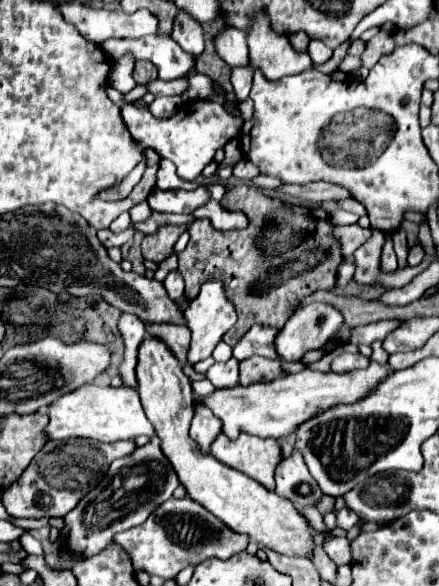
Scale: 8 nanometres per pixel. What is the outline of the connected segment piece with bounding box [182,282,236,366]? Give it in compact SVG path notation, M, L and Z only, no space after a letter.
M206 282L206 284L202 284L202 290L200 290L198 298L192 300L182 314L184 314L186 326L192 332L192 342L190 342L190 348L188 348L188 354L186 354L186 362L192 364L192 366L196 362L208 358L212 354L214 346L222 340L222 336L236 324L236 312L234 312L234 306L226 300L222 282Z

